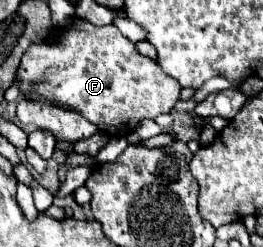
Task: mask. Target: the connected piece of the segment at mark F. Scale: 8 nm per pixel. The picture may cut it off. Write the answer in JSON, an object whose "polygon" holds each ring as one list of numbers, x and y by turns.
{"polygon":[[78,17,73,21,72,26,59,31,57,36,61,38,57,42,48,39,33,43,24,53,17,71,21,93,37,89,43,97,59,105,69,105,111,137,121,137,121,133,127,137,139,121,155,119,173,109,181,93,177,81,155,61,139,55,135,43,115,25,95,27]]}

